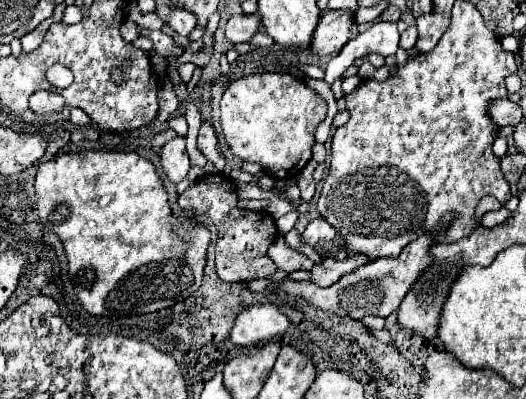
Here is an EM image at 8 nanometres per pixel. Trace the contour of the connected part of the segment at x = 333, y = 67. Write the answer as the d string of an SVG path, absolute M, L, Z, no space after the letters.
M376 21L372 27L364 33L358 33L354 39L350 39L338 55L332 57L332 61L326 67L326 83L334 83L342 77L342 73L354 63L354 59L364 57L368 53L378 53L382 57L394 55L398 51L400 33L396 29L396 23Z

